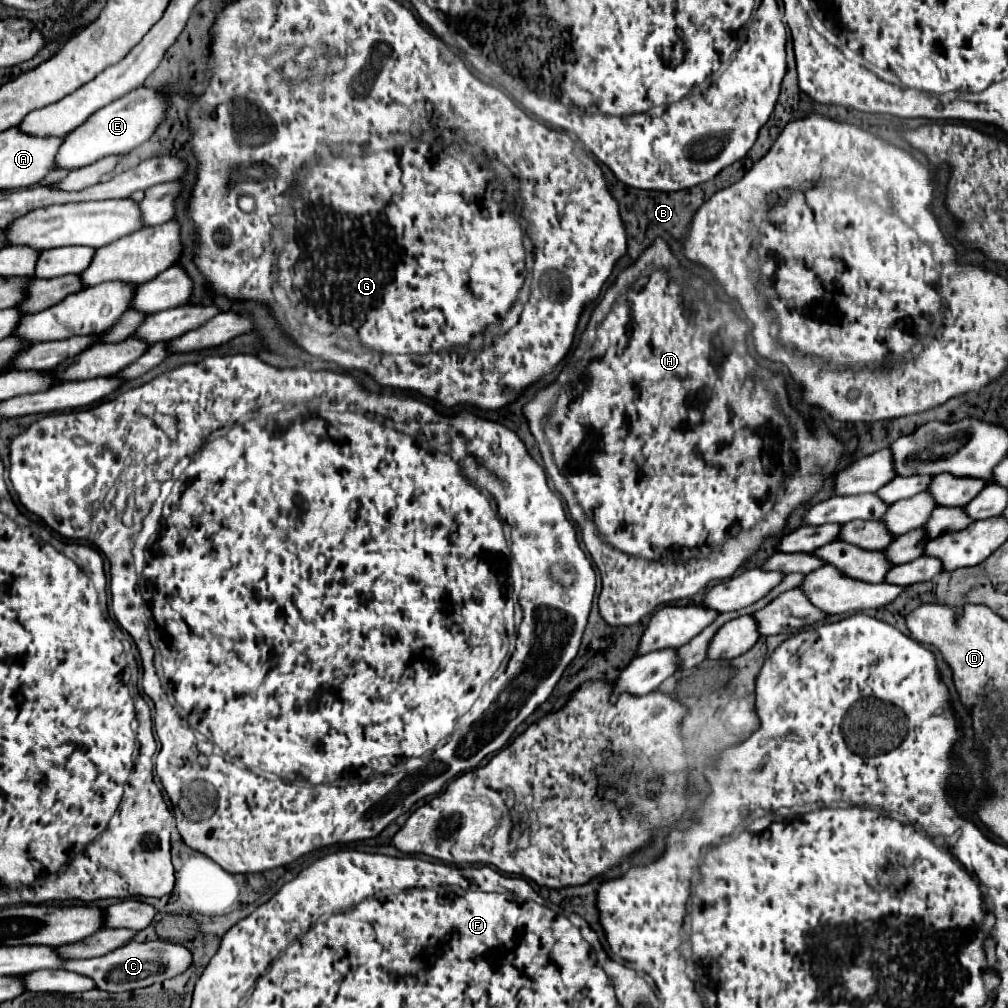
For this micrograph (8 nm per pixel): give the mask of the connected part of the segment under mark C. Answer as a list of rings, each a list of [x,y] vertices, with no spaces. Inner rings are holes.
[[[160,939],[160,941],[148,941],[148,943],[132,941],[132,943],[122,945],[116,951],[110,951],[102,957],[66,961],[64,969],[92,977],[96,981],[96,987],[102,991],[134,991],[140,987],[150,987],[154,983],[172,979],[172,977],[188,971],[190,965],[192,965],[192,953],[184,945]]]

